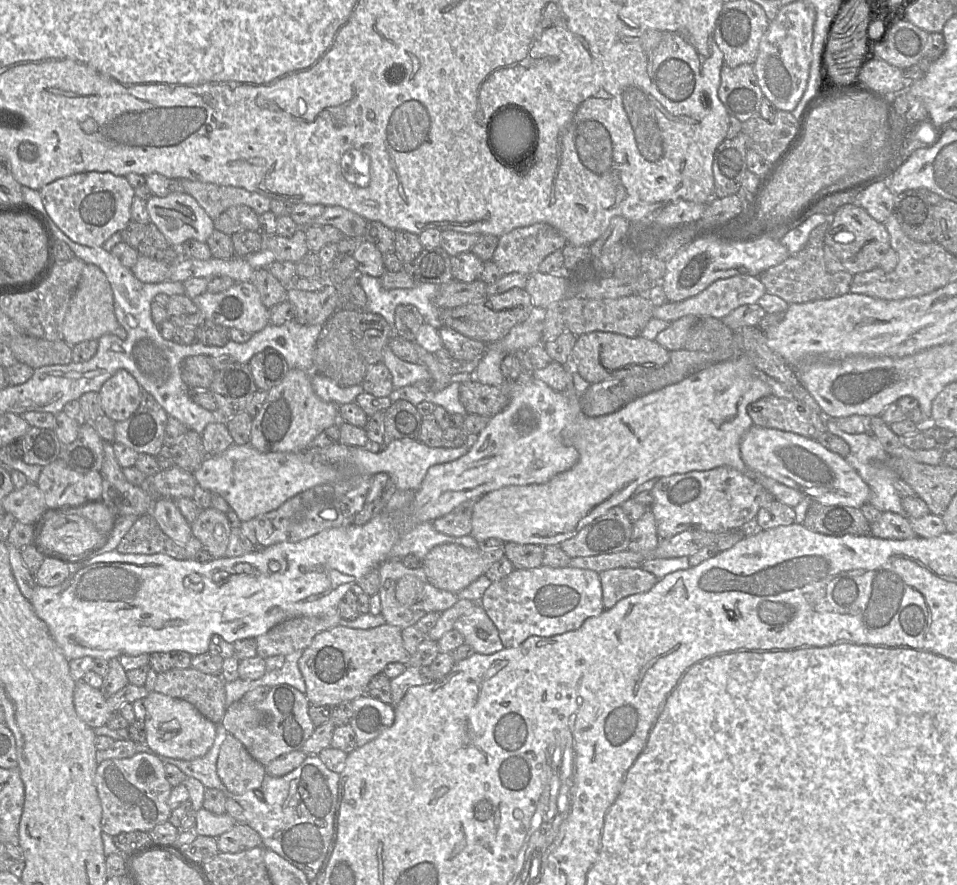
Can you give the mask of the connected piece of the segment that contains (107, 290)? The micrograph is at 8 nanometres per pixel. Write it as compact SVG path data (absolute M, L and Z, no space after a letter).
M86 264L64 318L63 340L73 347L83 341L98 340L109 334L116 335L121 340L127 338L127 332L115 316L114 294L109 280L98 266Z

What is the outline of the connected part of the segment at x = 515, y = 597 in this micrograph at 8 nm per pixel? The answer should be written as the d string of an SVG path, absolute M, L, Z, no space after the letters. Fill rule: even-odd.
M541 565L531 569L513 569L506 577L499 581L493 581L478 603L497 627L504 647L518 646L529 636L548 637L576 630L587 618L597 616L605 610L599 573L571 566L549 567Z

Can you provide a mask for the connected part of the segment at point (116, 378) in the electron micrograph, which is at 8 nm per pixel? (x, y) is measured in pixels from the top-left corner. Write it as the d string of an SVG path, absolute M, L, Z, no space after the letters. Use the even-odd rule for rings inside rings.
M125 369L118 370L99 391L104 413L114 422L128 419L141 404L143 389Z

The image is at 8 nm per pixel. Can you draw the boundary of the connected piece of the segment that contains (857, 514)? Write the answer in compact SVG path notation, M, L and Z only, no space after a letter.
M813 500L802 523L807 529L830 536L868 535L870 523L861 509L843 505L824 505Z

